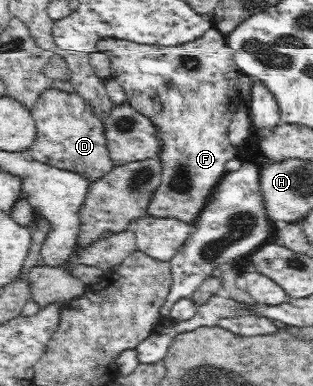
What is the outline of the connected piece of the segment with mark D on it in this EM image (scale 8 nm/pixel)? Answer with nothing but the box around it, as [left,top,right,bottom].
[29,88,115,184]

